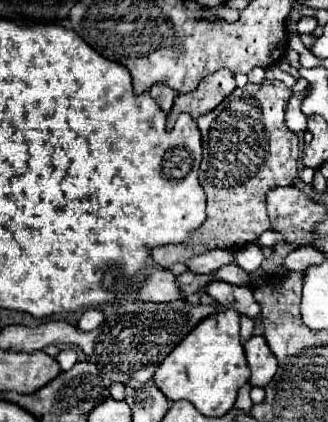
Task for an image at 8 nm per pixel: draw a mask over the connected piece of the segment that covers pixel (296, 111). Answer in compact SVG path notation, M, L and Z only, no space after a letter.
M305 88L303 92L297 92L291 96L289 106L287 106L287 126L289 130L293 130L295 134L305 132L305 124L307 124L307 116L301 110L301 104L305 100L305 96L309 94L309 88Z

